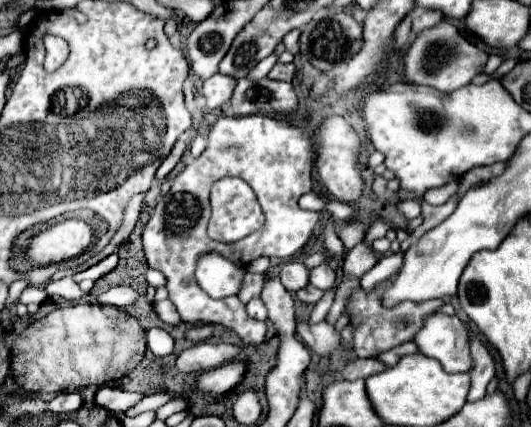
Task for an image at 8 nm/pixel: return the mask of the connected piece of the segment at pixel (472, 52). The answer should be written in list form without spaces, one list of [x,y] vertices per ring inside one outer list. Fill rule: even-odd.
[[[442,19],[438,25],[416,33],[416,39],[410,43],[404,55],[404,75],[408,81],[416,85],[428,85],[438,91],[452,93],[468,85],[476,75],[480,75],[486,61],[488,61],[486,51],[466,41],[450,19]]]

